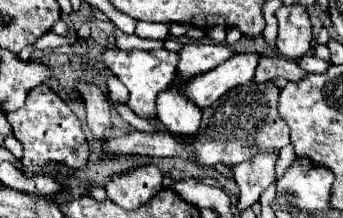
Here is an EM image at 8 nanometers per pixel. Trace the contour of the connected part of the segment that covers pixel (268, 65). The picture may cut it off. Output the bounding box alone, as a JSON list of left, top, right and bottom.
[255,56,309,82]

